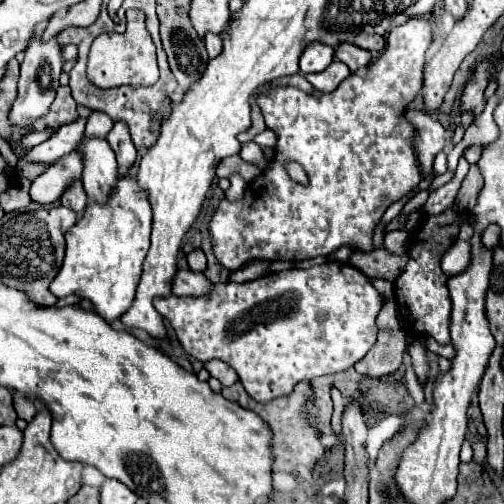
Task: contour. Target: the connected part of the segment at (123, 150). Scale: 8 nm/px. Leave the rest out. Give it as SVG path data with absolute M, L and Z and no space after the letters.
M115 122L115 126L107 134L107 142L117 156L119 168L125 168L125 170L131 168L135 162L137 150L135 150L135 144L131 140L131 134L129 134L129 128L125 122Z

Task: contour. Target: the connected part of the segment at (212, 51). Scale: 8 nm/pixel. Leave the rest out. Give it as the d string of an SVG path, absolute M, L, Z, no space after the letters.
M205 34L205 46L209 56L221 54L221 36L219 34Z

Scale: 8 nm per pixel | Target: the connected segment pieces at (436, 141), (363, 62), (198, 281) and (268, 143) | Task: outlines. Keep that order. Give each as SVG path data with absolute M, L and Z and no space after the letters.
M407 110L407 120L415 126L417 158L419 158L419 164L421 164L425 176L429 176L433 158L445 146L445 128L433 114L427 114L421 110Z
M343 42L341 46L335 48L335 60L347 64L351 72L357 72L359 68L363 68L371 62L371 52L361 50L359 46L355 46L351 42Z
M177 268L173 276L171 292L175 296L203 296L213 288L213 284L201 274L189 268Z
M266 129L258 134L253 141L261 148L274 147L277 142L277 136L272 130Z

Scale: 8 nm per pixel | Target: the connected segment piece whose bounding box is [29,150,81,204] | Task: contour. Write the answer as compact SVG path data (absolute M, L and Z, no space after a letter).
M73 150L65 158L57 160L51 168L47 168L39 178L31 182L29 196L33 202L49 204L61 198L61 190L69 186L67 182L73 182L73 178L81 176L81 158Z

